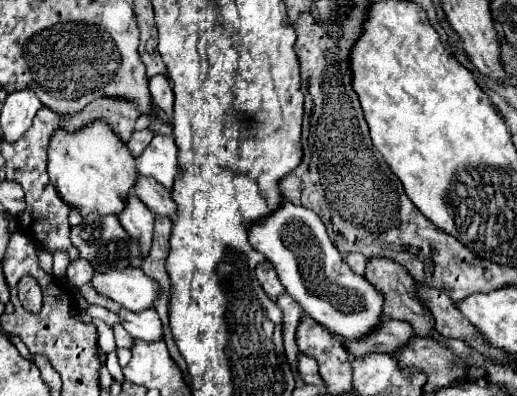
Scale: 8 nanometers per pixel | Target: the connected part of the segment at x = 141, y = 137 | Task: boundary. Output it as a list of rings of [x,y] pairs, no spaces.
[[[146,128],[146,130],[140,130],[140,132],[134,132],[132,136],[130,136],[130,140],[126,142],[126,146],[128,146],[128,150],[132,152],[132,156],[134,158],[138,158],[140,156],[140,152],[150,144],[150,140],[154,138],[154,134]]]

